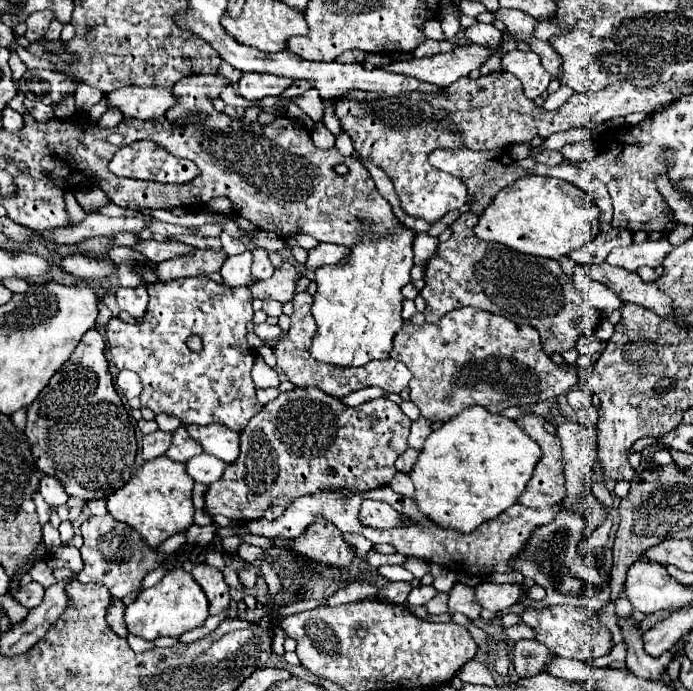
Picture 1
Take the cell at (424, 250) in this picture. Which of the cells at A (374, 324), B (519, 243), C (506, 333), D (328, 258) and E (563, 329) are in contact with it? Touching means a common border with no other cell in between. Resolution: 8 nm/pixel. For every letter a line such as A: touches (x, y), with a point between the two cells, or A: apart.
A: touches (412, 248)
B: apart
C: apart
D: apart
E: touches (432, 255)

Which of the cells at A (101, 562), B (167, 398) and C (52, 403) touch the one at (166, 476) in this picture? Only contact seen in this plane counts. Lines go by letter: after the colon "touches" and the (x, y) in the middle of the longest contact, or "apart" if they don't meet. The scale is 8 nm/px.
A: touches (132, 530)
B: apart
C: touches (123, 484)

